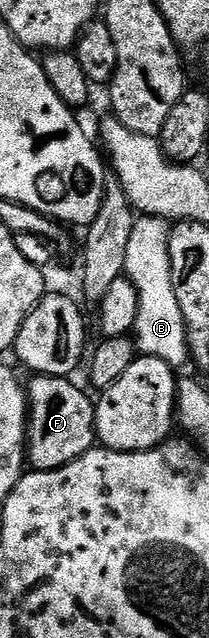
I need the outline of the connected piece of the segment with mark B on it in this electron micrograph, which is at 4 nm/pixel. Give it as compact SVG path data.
M139 214L134 220L132 237L128 241L125 278L136 285L138 312L132 338L137 350L143 355L160 357L170 367L181 369L186 359L191 358L190 346L186 340L184 313L176 301L176 289L172 289L172 261L168 241L171 224L158 216Z

